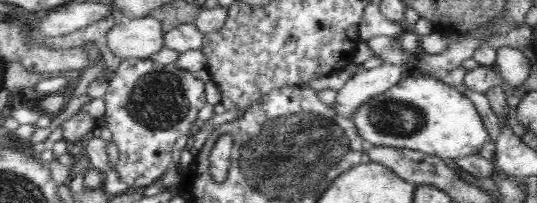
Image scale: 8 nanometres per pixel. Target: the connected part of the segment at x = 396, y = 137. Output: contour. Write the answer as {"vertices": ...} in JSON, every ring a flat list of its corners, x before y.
{"vertices":[[407,71,403,79,385,91,382,95,368,100,352,116,357,131,365,141,373,146,391,146,415,151,423,150,425,154,440,157,441,160,462,158,479,153,481,148,488,147,489,132,483,124,476,106,463,93,459,93,451,83,436,77,423,76,423,73]]}

